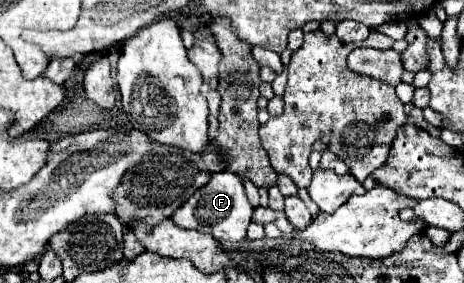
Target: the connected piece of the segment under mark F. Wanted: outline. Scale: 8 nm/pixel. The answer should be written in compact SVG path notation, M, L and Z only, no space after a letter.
M216 172L206 186L202 186L194 196L190 196L174 214L172 222L186 230L198 230L204 234L214 236L220 242L240 242L246 238L248 224L252 220L252 204L246 198L244 186L240 176L234 172Z

